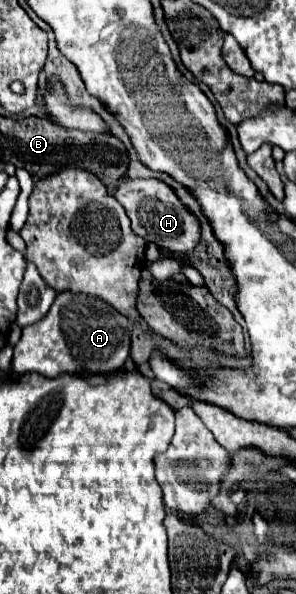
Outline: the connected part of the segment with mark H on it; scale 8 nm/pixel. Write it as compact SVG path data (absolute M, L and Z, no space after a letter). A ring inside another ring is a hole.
M126 179L122 181L114 197L122 207L126 209L132 229L146 241L146 243L156 243L160 249L168 249L172 253L190 253L196 249L200 243L200 221L198 217L178 199L174 189L166 185L160 179ZM158 201L158 203L154 203Z

